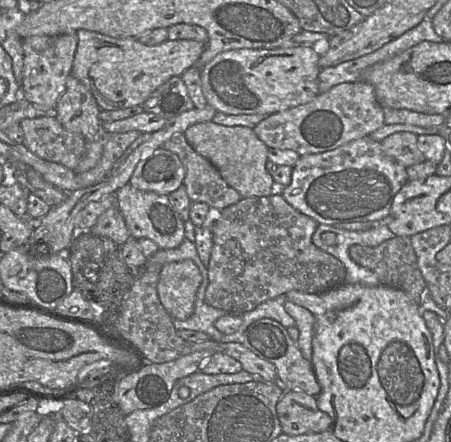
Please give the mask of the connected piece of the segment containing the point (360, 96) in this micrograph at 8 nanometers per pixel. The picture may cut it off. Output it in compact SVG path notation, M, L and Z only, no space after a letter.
M353 82L336 85L309 103L271 114L253 130L269 148L294 150L302 156L330 151L368 137L383 125L383 108L376 99L373 86L367 82Z

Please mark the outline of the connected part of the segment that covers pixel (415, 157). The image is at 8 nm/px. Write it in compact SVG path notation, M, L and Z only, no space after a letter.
M395 133L382 140L380 144L385 155L406 168L426 160L418 148L417 136L413 133Z

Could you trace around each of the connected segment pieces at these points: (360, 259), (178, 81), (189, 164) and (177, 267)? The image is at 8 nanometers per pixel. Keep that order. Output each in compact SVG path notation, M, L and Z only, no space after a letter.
M396 236L378 246L352 245L349 248L351 259L378 277L380 284L403 290L412 300L422 304L422 295L427 292L427 283L419 269L417 255L409 236Z
M181 76L168 79L141 106L145 112L157 114L166 120L195 108Z
M183 133L173 135L162 147L176 154L183 163L186 170L183 186L192 202L203 202L221 211L242 199L242 196L225 182L218 169L187 142Z
M192 260L163 265L157 291L162 305L172 318L186 320L193 314L201 282L201 272Z

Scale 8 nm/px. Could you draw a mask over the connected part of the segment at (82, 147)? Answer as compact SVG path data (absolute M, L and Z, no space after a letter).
M56 116L24 119L20 125L24 131L24 145L44 160L59 163L74 170L87 153L88 142L83 135L66 129Z

